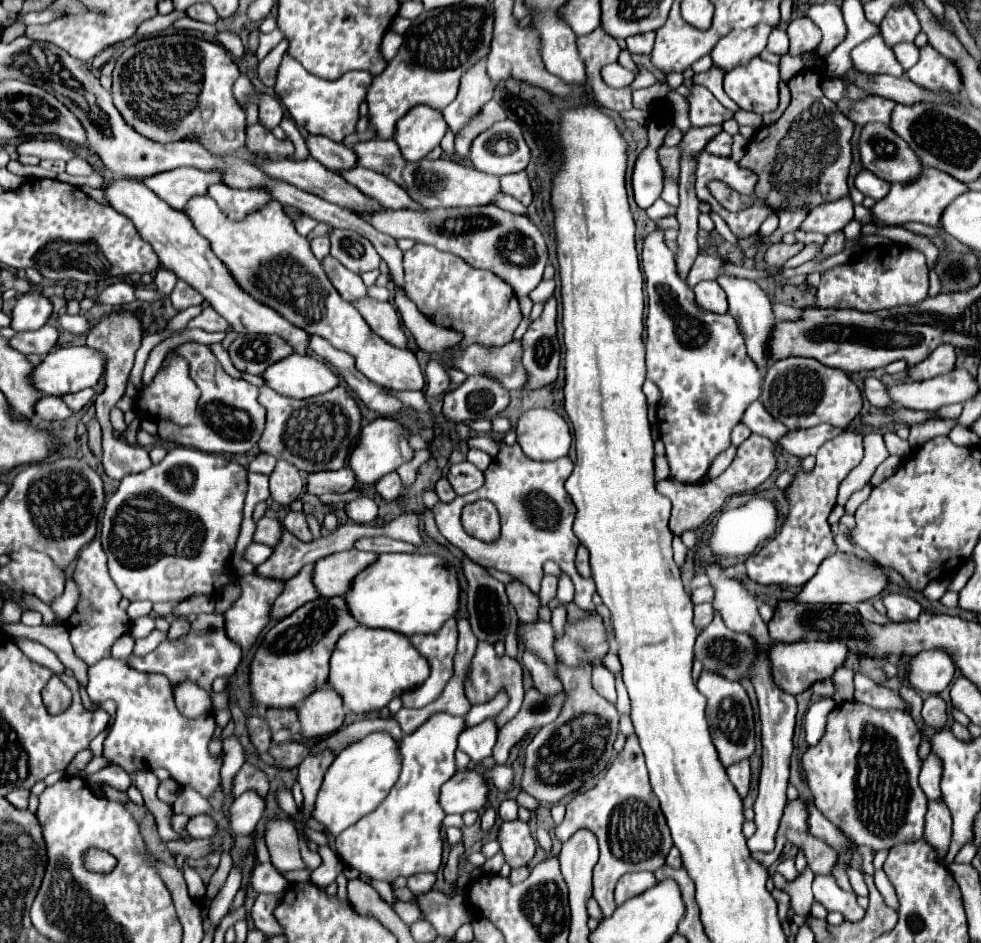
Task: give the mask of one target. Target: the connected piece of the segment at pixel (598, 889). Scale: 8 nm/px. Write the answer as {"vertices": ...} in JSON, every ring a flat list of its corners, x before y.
{"vertices":[[628,737,624,751,614,759,606,775,590,791,578,793,566,805,566,815,555,834,561,843,566,842,581,828,592,829,598,837,600,859,594,867,594,899,598,901,602,915,610,917,616,909,614,885,624,873,632,871,656,871,666,863,666,855,672,847,670,829,660,811,658,799,650,789,648,771,638,737]]}

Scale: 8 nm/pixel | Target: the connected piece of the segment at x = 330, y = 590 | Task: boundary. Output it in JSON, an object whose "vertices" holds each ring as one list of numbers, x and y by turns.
{"vertices":[[356,549,332,553,314,565,312,583,318,589,320,597,338,597,348,589,348,583,352,583,352,579,374,559,376,555,368,555,364,551,360,553]]}

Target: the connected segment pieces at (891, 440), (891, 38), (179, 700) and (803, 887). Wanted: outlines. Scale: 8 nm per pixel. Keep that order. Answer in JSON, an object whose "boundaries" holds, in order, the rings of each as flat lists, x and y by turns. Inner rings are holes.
{"boundaries":[[[894,431,884,433,884,443,886,443,886,449,888,449,888,453,890,453,890,455,898,455,898,457,902,457,902,455,906,455,906,453,910,451,908,441,900,439]],[[902,5,902,7,892,7,882,19,880,31,890,47,900,41,914,41,914,37,920,33,920,23,912,13,914,11,910,7]],[[180,683,180,687,174,691,174,701,178,711,188,719,196,719,214,709,210,693,196,687,196,683]],[[806,867,806,871,800,873,798,879,794,879,794,881,786,881,780,873,774,873,772,881,774,881,776,889,782,889,782,891,786,891,790,895,790,903,794,907,795,914,807,915,814,901,812,892,814,877,815,875,811,869]]]}

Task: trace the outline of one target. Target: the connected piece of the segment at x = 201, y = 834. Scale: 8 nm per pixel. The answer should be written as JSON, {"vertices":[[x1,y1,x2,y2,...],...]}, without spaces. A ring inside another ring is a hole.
{"vertices":[[198,815,198,817,192,817,190,823,188,823,188,833,194,837,194,839,216,839,220,829,218,829,218,823,208,817,208,815]]}

